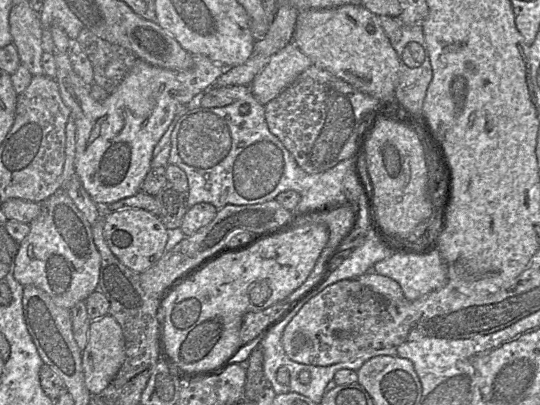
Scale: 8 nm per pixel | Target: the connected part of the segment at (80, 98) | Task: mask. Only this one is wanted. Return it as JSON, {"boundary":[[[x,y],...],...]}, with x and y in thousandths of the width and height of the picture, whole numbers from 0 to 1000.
{"boundary":[[[102,128],[104,190],[113,242],[130,269],[130,286],[141,309],[139,427],[157,469],[180,506],[202,506],[237,489],[261,472],[261,454],[280,417],[283,370],[320,299],[331,254],[320,237],[330,178],[283,163],[252,146],[250,158],[215,222],[191,252],[176,249],[167,217],[139,180],[124,128]]]}

